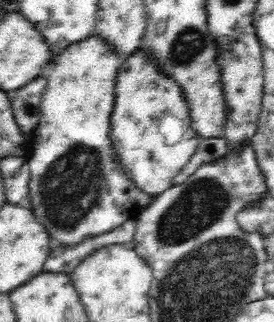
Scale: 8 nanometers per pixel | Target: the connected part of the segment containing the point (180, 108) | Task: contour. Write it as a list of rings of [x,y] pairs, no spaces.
[[[145,48],[136,49],[131,55],[127,55],[127,60],[124,60],[118,70],[110,123],[110,137],[127,177],[135,180],[135,185],[139,185],[139,189],[151,196],[172,188],[173,178],[191,161],[202,139],[193,127],[190,104],[181,84],[161,67],[158,57]]]

